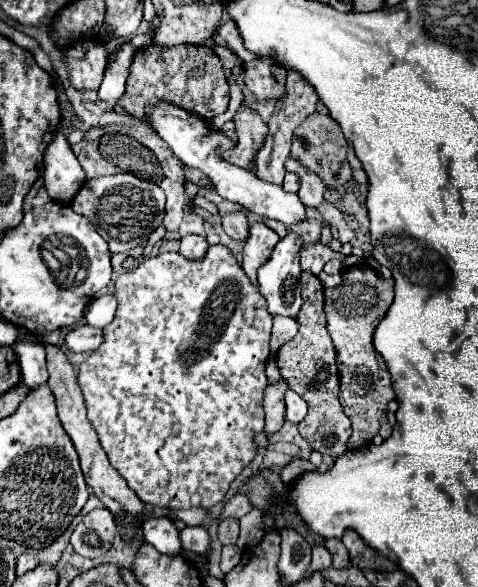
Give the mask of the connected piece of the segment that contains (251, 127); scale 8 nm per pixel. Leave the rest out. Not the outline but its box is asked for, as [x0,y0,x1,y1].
[222,100,267,172]

